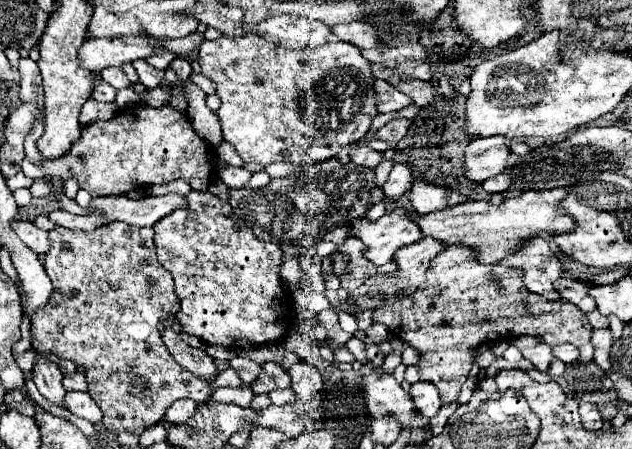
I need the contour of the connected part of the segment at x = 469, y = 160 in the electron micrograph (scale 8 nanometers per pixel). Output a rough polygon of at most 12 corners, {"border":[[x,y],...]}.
{"border":[[507,137],[465,147],[463,175],[483,183],[507,169]]}

